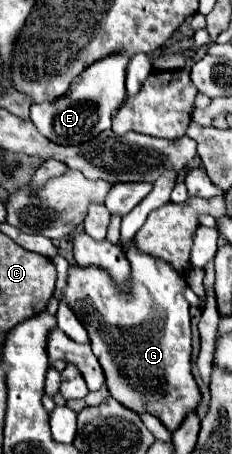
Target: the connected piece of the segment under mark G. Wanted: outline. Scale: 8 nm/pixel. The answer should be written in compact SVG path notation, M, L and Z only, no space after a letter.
M135 240L127 242L123 246L123 252L131 264L129 284L117 284L103 268L97 266L69 266L67 286L63 288L61 298L69 304L69 308L89 332L89 344L105 370L111 396L125 404L125 408L129 410L135 410L139 414L153 414L167 426L167 430L173 432L179 428L187 412L197 410L201 398L191 374L191 322L189 304L183 296L187 288L185 276L165 260L141 252L135 246Z

